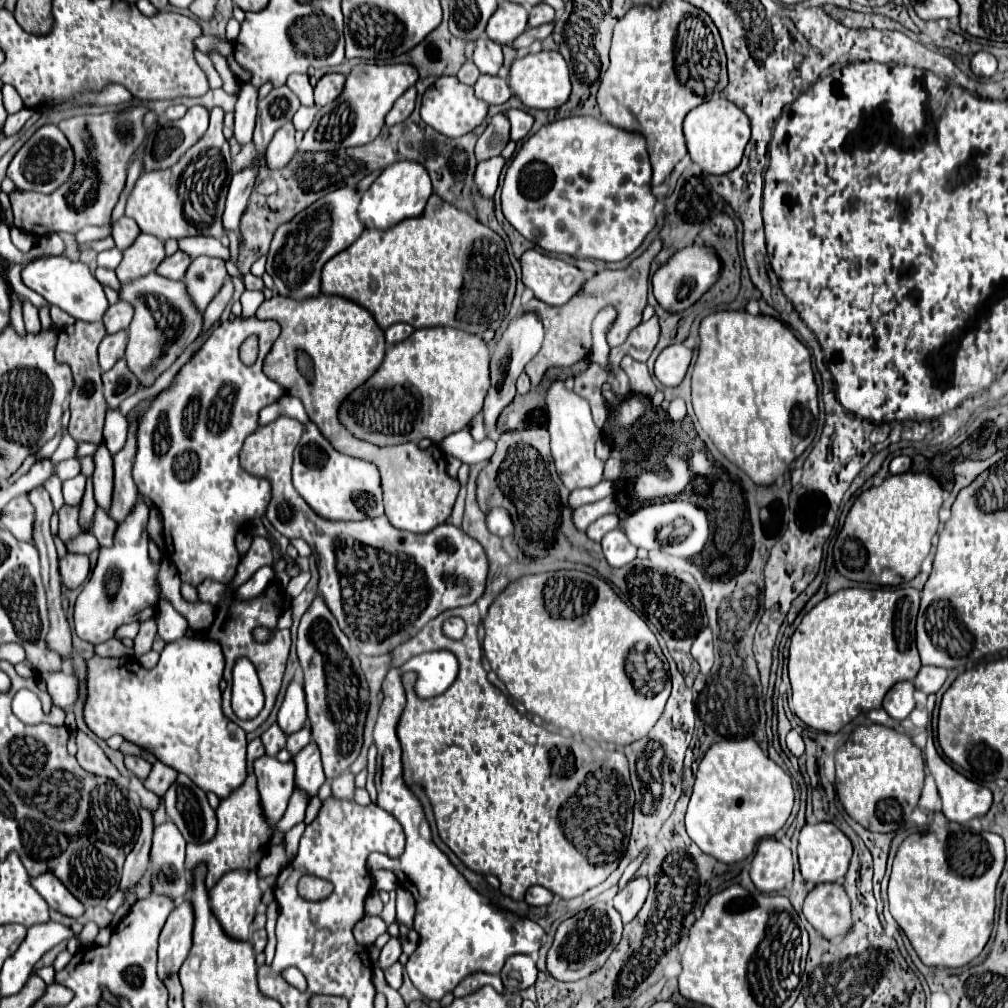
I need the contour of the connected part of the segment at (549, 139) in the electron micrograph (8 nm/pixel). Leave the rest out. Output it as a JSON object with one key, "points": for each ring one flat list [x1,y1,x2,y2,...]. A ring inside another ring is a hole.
{"points":[[570,116,570,118,562,118,556,122,550,122,546,126,542,126,536,134,532,134,514,154,514,158,510,160,510,166,506,170,504,176,504,184,502,184,502,212,506,216,506,220,530,242,538,244,542,250,546,252,554,252,554,254,566,254,566,256,576,256,576,258,596,258,596,260,604,260,604,262,618,262,624,260,626,256,630,256,646,238,646,234,654,228,656,218,654,218,654,204,656,198,650,192,650,178,652,178,652,170,650,170,650,162,648,162,648,152,646,152,646,140,636,134,636,132,626,132,620,130,616,126,610,126,604,120,596,120,592,116]]}

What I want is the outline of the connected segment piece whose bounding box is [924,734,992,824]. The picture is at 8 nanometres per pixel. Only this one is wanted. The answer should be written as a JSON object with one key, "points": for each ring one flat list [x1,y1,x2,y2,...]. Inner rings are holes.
{"points":[[930,734,926,742,926,749,924,751,924,757,928,770,932,772,934,780,936,780,936,786,938,786,938,792,940,792,940,798,942,798,942,814,950,820,950,822,958,822,958,824,964,824,976,816,984,816,988,812,988,808,992,806,992,792,972,780,968,780,966,776,962,776,960,772,956,772,950,764,946,764,940,754,936,752,933,736]]}

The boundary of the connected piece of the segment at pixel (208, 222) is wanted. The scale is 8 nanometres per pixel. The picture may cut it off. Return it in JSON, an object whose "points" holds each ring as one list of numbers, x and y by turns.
{"points":[[220,106,212,108,210,126,206,130,206,136,196,144,196,148,186,152,182,156,182,160,170,170,140,174,134,190,128,196,126,216,134,218,142,232,156,236,162,242,168,238,180,240,180,238,198,236,198,234,214,236,214,238,228,236,230,244,232,244,232,252,238,250,236,232,226,232,222,226,222,210,224,210,224,202,226,202,230,174,228,174,228,178,224,174,218,178,206,174,206,172,226,172,226,170,230,172,232,158,229,142,223,134,223,120,224,110]]}

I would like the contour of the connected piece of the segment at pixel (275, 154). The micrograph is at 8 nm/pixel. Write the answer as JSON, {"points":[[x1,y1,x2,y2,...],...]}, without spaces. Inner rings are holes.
{"points":[[288,122,286,126,282,126,266,152,266,164,270,170,280,170,282,166,286,166,286,162,290,162,292,154,296,152,296,142,294,142,294,126,292,122]]}

